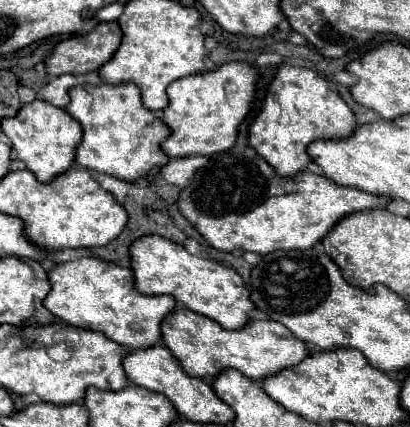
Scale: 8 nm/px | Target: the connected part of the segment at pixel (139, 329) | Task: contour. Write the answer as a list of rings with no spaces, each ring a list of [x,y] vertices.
[[[77,258],[57,264],[49,272],[49,280],[51,292],[43,302],[49,312],[71,326],[103,332],[107,338],[129,350],[157,346],[161,342],[163,318],[177,308],[177,302],[171,296],[145,296],[137,292],[133,272],[129,268],[97,258]]]

